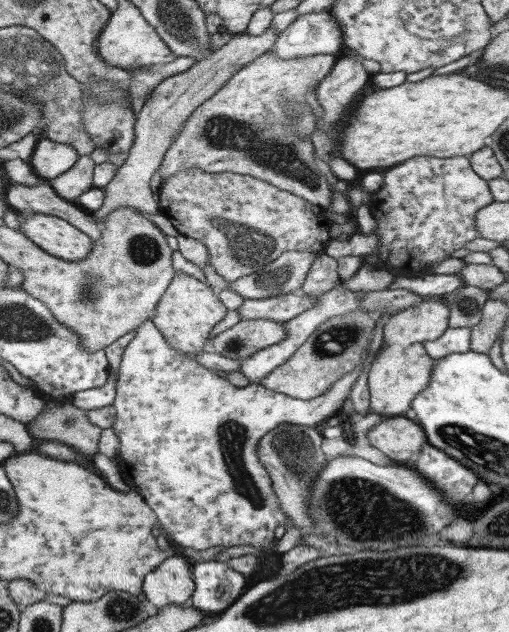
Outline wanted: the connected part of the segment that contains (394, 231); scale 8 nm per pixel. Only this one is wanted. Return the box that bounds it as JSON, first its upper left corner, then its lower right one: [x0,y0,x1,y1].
[368,156,493,275]

